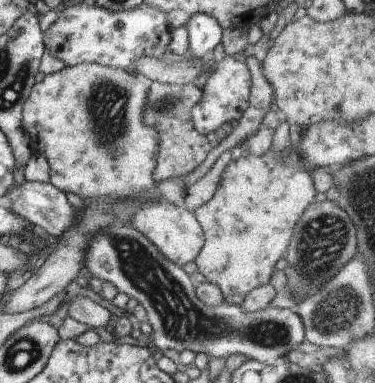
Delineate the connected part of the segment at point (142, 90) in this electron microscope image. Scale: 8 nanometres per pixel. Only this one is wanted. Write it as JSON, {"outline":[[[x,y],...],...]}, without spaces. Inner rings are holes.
{"outline":[[[83,62],[74,66],[65,66],[63,69],[55,73],[46,75],[39,83],[32,85],[31,91],[28,93],[22,107],[21,125],[22,130],[28,137],[28,146],[33,153],[41,153],[41,157],[45,157],[49,164],[48,181],[51,182],[57,189],[75,193],[81,199],[90,198],[91,196],[99,196],[104,198],[117,198],[118,200],[135,200],[141,203],[141,207],[136,212],[132,213],[130,225],[134,230],[137,230],[143,237],[143,241],[151,242],[157,251],[173,265],[186,268],[189,263],[193,263],[194,257],[198,254],[204,242],[204,235],[201,226],[197,223],[191,212],[188,212],[184,207],[177,207],[167,200],[163,200],[160,194],[155,193],[156,183],[152,178],[152,169],[156,162],[157,153],[157,132],[152,127],[148,126],[148,122],[144,121],[144,103],[145,94],[148,92],[149,83],[151,81],[140,75],[133,76],[127,73],[126,70],[105,67],[96,63]]]}

